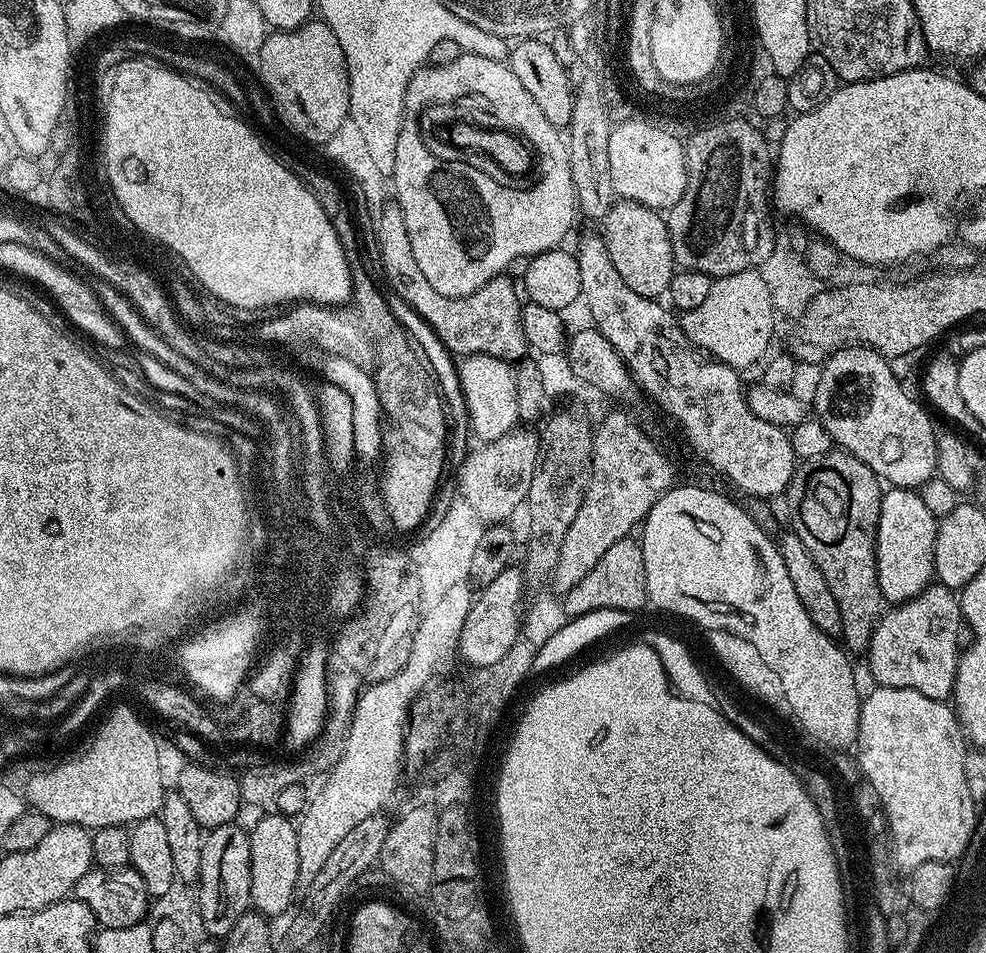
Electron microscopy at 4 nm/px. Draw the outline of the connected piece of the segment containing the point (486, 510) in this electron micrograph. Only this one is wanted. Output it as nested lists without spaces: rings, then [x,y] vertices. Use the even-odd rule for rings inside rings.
[[[517,426],[502,438],[481,443],[480,449],[475,449],[459,465],[460,492],[465,496],[461,497],[474,509],[477,521],[485,520],[483,523],[488,526],[503,525],[527,501],[530,480],[540,458],[540,437],[531,430],[528,426]]]

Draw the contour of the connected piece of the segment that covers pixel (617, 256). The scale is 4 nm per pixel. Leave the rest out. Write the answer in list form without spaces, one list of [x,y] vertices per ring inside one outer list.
[[[617,199],[605,214],[602,227],[610,262],[614,262],[618,274],[622,274],[622,282],[626,282],[626,286],[630,286],[634,294],[663,297],[670,286],[674,271],[667,219],[655,208],[648,208],[633,200]]]

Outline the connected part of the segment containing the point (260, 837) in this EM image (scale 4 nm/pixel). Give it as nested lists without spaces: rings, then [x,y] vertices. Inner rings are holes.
[[[279,814],[264,816],[250,828],[251,907],[265,918],[280,916],[292,904],[299,880],[297,825]]]

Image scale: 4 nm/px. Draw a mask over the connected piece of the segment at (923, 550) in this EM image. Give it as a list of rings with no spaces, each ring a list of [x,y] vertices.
[[[889,487],[881,495],[876,527],[876,573],[880,593],[889,605],[905,604],[933,583],[937,527],[938,517],[926,510],[926,502],[922,502],[919,491]]]

